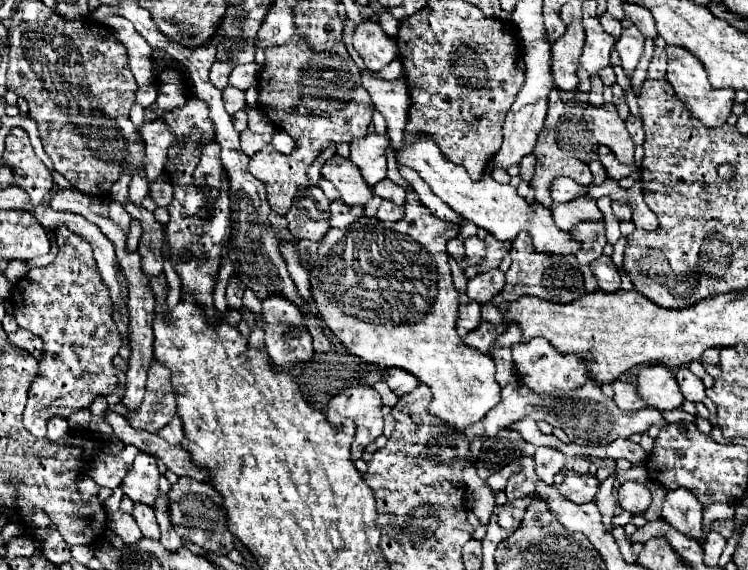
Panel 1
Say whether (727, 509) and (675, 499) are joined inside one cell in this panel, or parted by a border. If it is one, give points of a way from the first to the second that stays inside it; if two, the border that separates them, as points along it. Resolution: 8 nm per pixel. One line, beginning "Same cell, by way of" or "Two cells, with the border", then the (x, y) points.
Two cells, with the border (698, 540), (703, 536), (703, 512), (705, 510), (705, 507)

